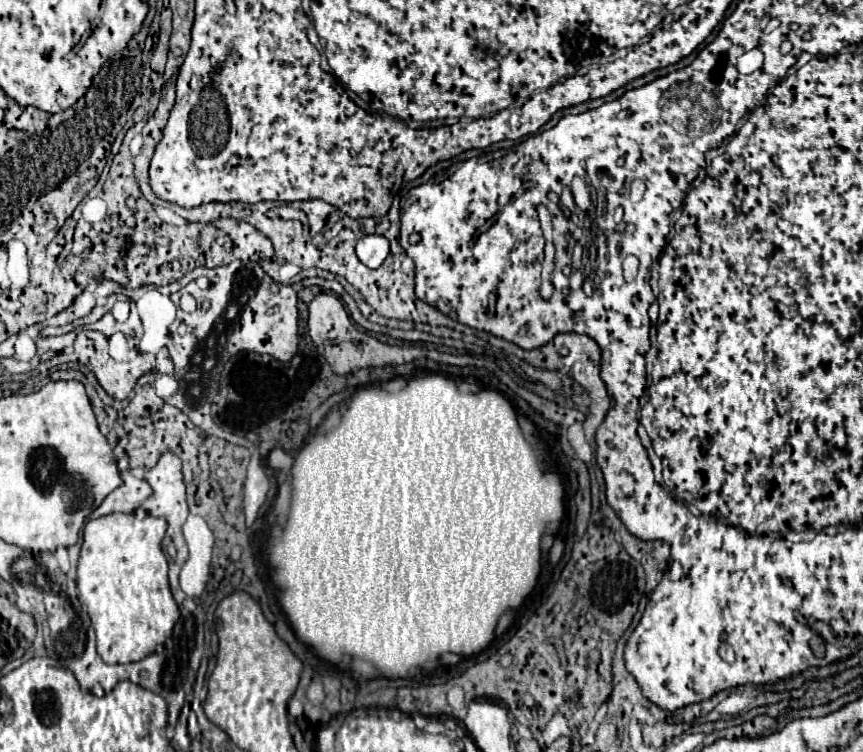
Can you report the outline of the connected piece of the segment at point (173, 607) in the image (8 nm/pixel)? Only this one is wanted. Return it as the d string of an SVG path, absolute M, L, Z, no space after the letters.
M142 510L134 514L108 514L90 520L84 528L84 544L78 560L78 600L88 608L88 616L96 630L98 654L106 664L130 664L152 654L158 644L164 644L172 634L180 610L172 598L168 586L168 562L162 552L162 538L166 532L166 520L150 514L142 516Z

